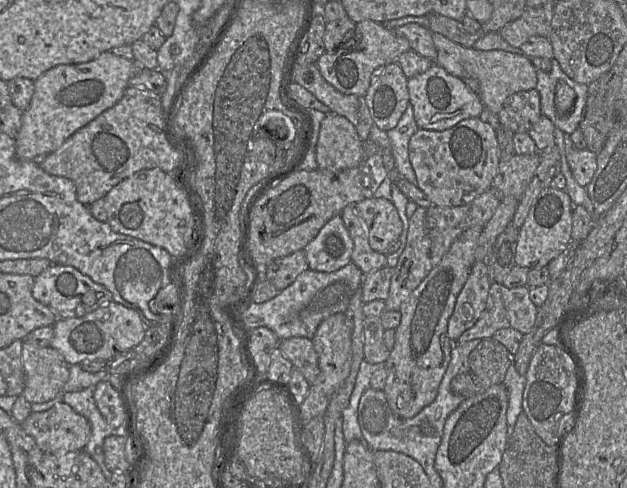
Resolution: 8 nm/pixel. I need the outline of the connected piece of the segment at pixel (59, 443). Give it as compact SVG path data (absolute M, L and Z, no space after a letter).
M64 401L55 404L46 411L31 412L21 422L21 426L35 440L41 450L56 456L62 456L70 451L85 449L91 436L89 421Z

